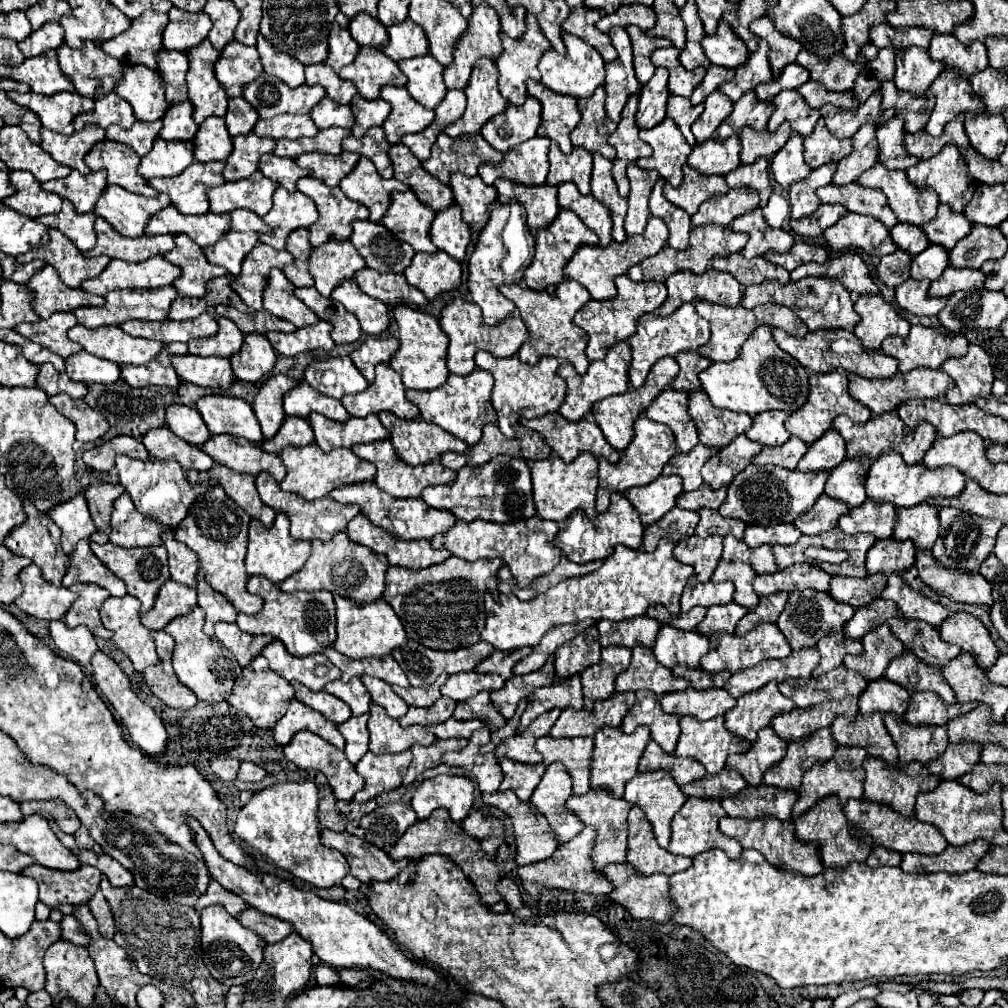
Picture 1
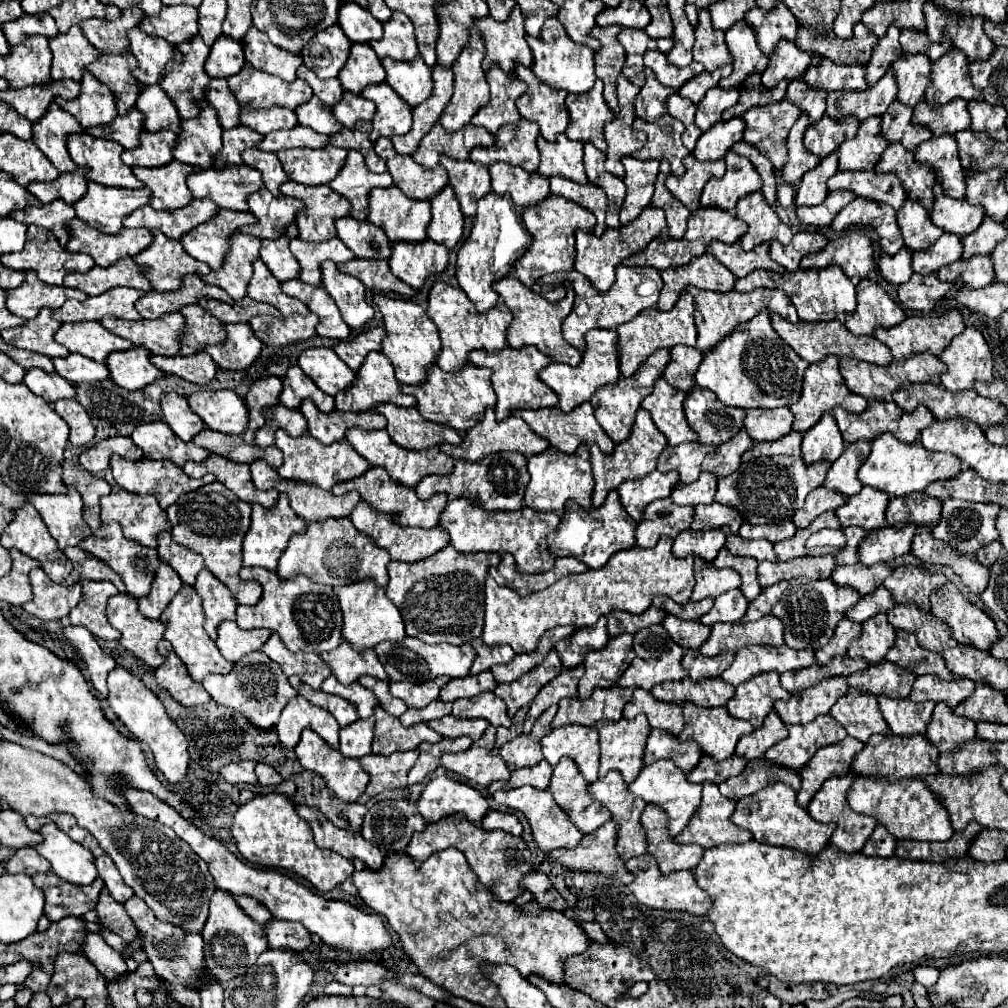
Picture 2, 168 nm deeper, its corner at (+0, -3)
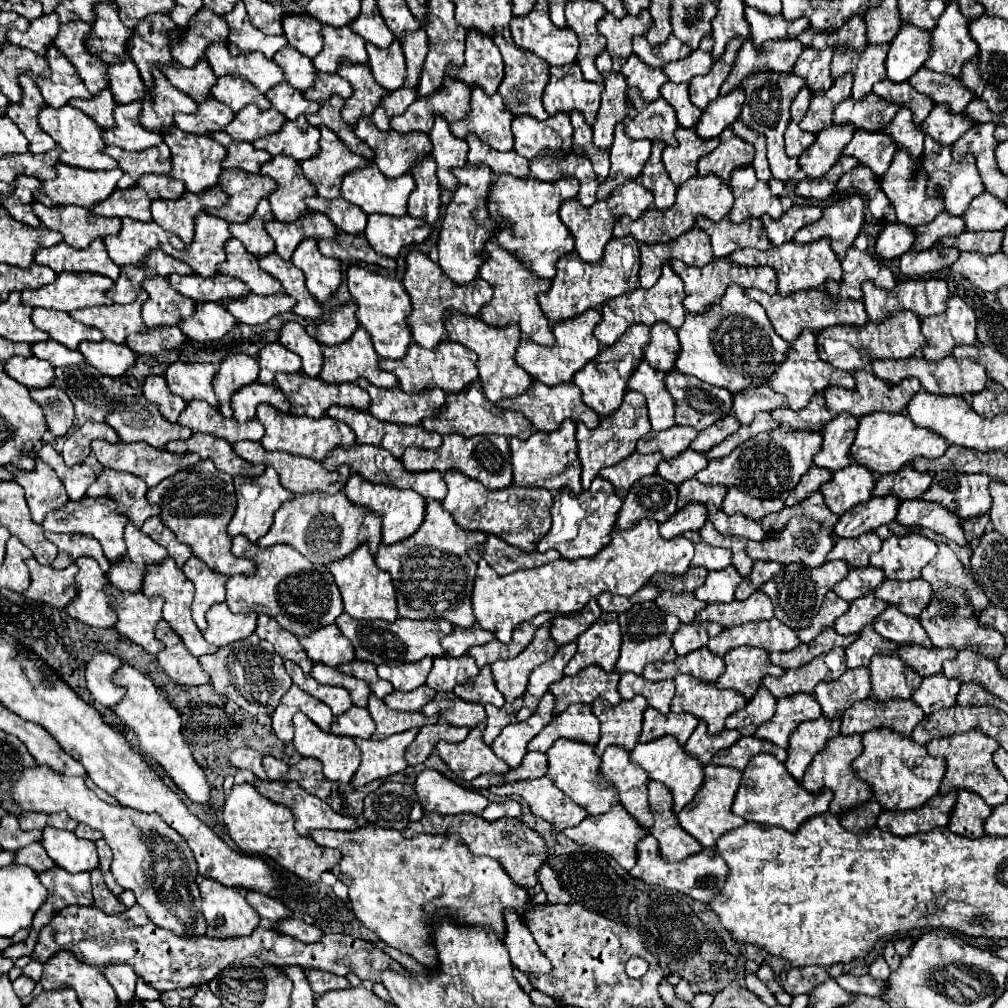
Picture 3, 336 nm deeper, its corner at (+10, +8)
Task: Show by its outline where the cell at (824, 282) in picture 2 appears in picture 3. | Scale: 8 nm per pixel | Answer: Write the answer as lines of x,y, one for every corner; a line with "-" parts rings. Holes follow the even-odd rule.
817,240
809,244
793,244
785,242
783,246
773,246
769,252
757,252
753,248
741,248
729,256
733,264
741,266
771,266
777,272
779,278
779,294
789,294
789,292
803,292
809,288
821,288
827,280
841,282
843,280
843,270
841,270
841,260
837,254
831,250
829,240

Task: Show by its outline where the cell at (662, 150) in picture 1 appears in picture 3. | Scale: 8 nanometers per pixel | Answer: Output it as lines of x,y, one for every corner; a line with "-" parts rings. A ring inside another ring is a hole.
629,90
631,104
637,110
635,120
625,120
625,134
633,140
661,140
667,146
677,144
675,142
675,130
679,128
673,108
663,100
655,100
651,104
645,104
637,90

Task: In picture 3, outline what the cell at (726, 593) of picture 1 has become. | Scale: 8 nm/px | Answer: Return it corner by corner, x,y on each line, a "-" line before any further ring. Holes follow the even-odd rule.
687,532
685,536
695,544
695,556
691,560
691,568
705,568
713,572
723,570
731,564
731,552
727,548
713,548
709,544
703,544
699,532

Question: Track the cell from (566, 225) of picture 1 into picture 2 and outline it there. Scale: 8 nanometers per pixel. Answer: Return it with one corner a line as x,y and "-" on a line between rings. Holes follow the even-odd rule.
549,195
541,203
525,207
521,211
521,221
525,223
527,231
531,233
533,243
523,253
523,257
519,257
515,261
515,275
523,285
531,287
539,277
543,277
547,273
569,273
569,271
573,271
575,229
593,231
595,215
591,215
591,211
587,211
585,207
581,207
581,205
573,203
573,201

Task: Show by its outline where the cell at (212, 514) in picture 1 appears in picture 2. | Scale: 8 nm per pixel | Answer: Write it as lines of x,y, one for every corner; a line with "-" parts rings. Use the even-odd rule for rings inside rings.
213,481
191,493
181,495
171,507
167,507
167,519
173,525
171,535
179,545
189,547
191,551
205,557
205,567
229,587
237,603
255,605
261,599
261,585
255,581
243,581
239,577
241,569
241,541
247,533
251,521
251,505
237,499
223,483

